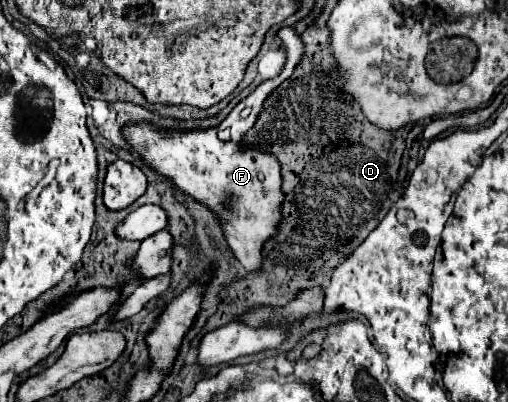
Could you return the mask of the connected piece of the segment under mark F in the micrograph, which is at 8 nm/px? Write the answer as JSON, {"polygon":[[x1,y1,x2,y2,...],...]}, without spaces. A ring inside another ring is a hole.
{"polygon":[[282,28,278,32,278,38,282,40,288,56,284,70,276,78,262,82,218,126,218,128,228,128,232,132,232,142,218,140,218,128,196,130,196,132,156,132,156,128,146,122,124,126,126,140,132,144,132,148,142,156,142,160,150,168,154,168,156,172,172,180,188,196,200,200,202,204,208,204,212,212,224,218,222,226,224,226,228,246,248,272,258,272,262,268,262,248,266,240,276,234,276,224,280,224,280,204,284,200,284,194,280,192,282,180,280,180,278,158,268,152,244,150,240,148,240,142,244,138,244,132,248,132,248,128,256,124,256,114,260,114,266,96,274,88,278,88,288,76,292,76,296,64,300,62,300,56,304,56,304,42,300,40,294,28],[226,198,230,200,230,208,224,206]]}

